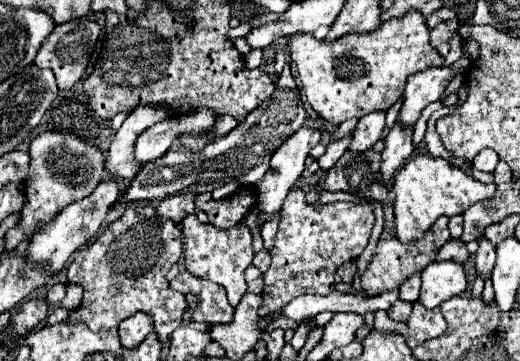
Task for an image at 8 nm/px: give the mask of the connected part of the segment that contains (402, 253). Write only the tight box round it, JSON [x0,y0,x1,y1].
[361,216,451,296]

